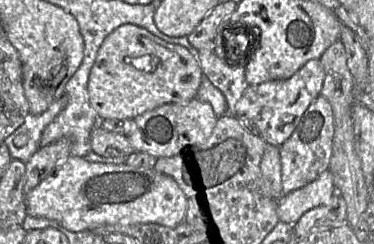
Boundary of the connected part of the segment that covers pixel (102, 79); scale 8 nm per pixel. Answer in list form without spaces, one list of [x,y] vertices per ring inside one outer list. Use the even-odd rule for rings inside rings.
[[[134,24],[114,30],[101,45],[90,71],[88,99],[99,122],[134,120],[170,103],[184,103],[197,97],[204,79],[192,49],[168,43]]]

